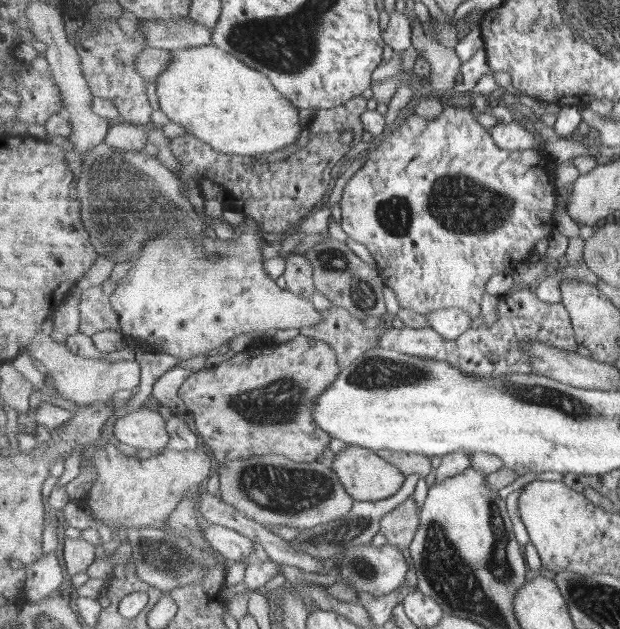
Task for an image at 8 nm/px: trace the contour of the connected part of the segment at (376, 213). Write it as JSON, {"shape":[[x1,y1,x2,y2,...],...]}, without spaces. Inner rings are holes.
{"shape":[[448,105,446,112,435,120,421,115,413,115,403,121,399,128,389,132,381,140,374,143,369,159,365,165,346,183,342,198,339,201,341,208,342,229,353,240,365,245,377,262,377,269,392,288,400,307,412,309,421,315,432,314,446,309,460,309,466,311,471,319,477,320,481,316,481,304,487,292,487,282,495,274,512,272,527,263,527,258,535,252,535,246,555,232,555,212,559,204,557,189,557,165,559,162,553,154,546,153,545,149,529,149,514,151,504,149,495,142,492,130,482,126,475,118,476,112,472,107,454,107]]}

